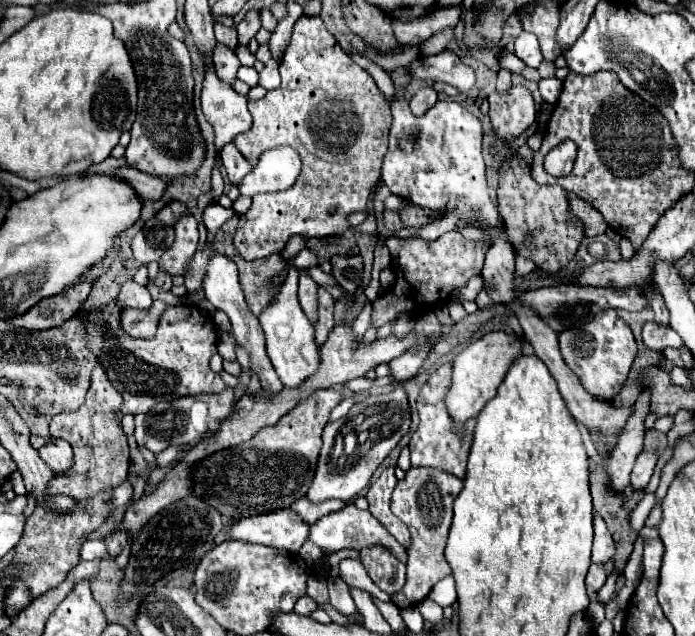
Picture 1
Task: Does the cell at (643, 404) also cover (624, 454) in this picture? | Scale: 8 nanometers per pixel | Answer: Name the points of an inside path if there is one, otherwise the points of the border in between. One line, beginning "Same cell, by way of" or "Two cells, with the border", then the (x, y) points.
Same cell, by way of (637, 429)

